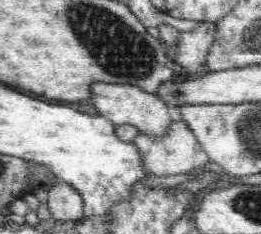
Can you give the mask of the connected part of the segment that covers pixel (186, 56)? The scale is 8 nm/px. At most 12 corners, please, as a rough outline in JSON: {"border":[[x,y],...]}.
{"border":[[202,21],[179,34],[175,62],[190,77],[208,72],[202,63],[216,24]]}

